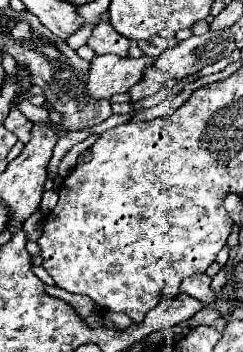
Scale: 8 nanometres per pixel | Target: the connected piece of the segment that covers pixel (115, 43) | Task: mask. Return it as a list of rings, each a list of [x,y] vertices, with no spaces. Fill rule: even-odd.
[[[101,21],[95,29],[93,29],[93,35],[87,43],[95,55],[105,55],[105,53],[115,53],[119,57],[127,57],[127,51],[129,51],[129,45],[131,41],[129,39],[123,39],[123,35],[119,35],[109,21]]]

